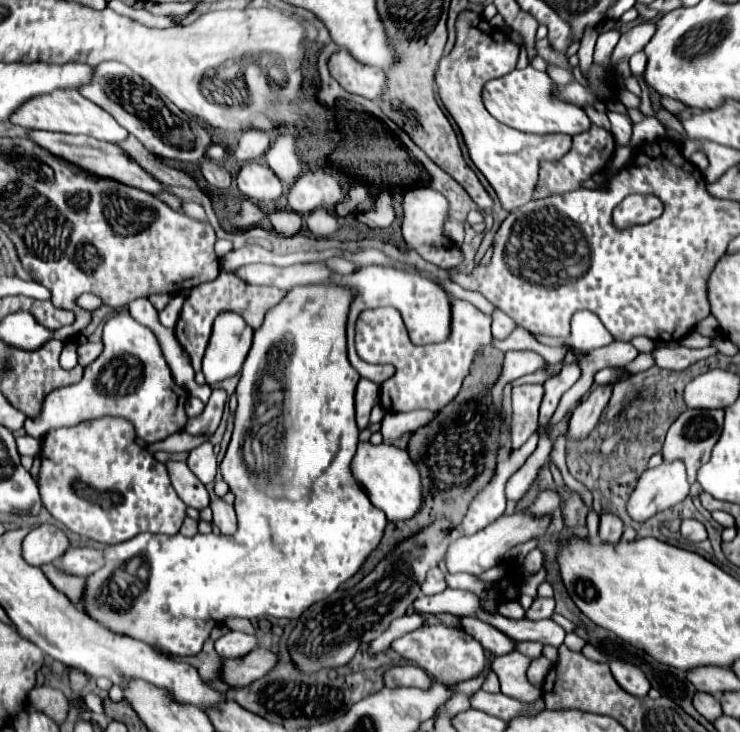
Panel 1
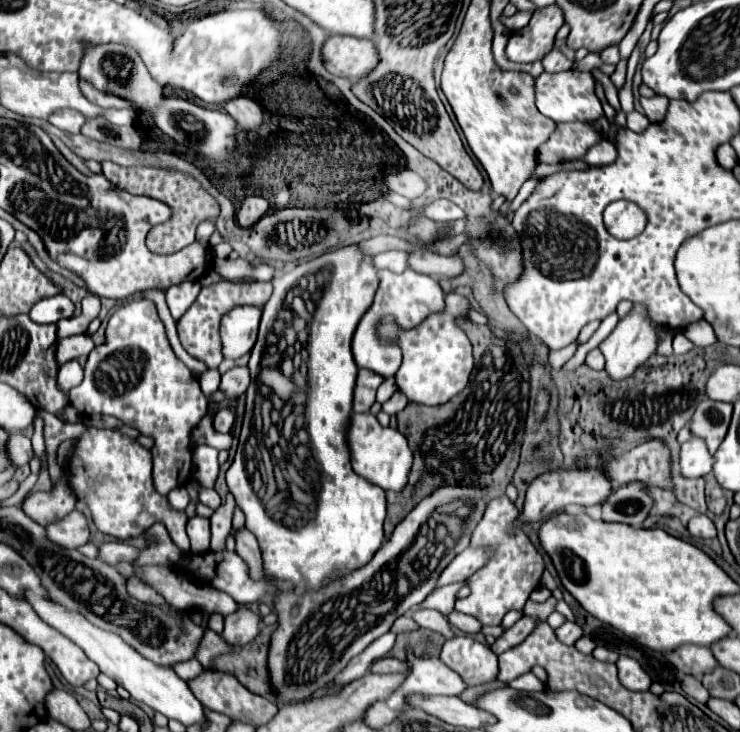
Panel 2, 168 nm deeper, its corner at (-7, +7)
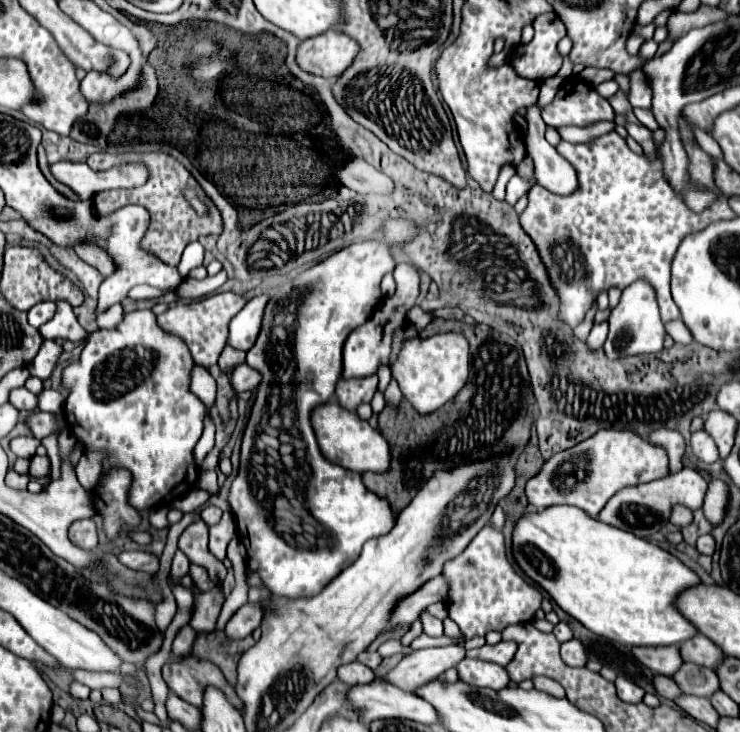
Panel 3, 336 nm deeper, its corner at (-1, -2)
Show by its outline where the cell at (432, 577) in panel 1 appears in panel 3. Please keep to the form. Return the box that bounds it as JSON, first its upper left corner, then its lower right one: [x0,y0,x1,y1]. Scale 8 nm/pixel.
[442,525,542,639]

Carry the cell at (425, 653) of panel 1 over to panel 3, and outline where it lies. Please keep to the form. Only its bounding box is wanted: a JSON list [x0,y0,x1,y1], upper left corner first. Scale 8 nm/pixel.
[456,657,510,691]

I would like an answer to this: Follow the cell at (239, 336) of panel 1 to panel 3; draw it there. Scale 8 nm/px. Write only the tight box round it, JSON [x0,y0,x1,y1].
[228,295,268,351]

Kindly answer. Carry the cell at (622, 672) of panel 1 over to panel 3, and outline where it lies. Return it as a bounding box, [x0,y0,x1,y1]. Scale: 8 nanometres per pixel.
[616,675,644,703]

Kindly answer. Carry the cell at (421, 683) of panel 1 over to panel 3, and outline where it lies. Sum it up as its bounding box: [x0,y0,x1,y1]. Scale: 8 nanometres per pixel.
[338,661,376,685]

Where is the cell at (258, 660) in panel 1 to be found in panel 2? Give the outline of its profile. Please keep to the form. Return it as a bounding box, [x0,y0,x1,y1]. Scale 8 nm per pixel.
[194,628,230,668]

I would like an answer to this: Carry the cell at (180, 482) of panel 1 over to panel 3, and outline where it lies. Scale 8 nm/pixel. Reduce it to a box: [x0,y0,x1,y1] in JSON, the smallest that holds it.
[202,505,222,525]

